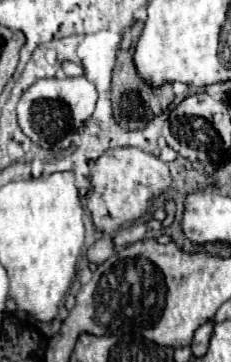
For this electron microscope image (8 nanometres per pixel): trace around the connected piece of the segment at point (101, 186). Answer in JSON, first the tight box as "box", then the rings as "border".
{"box":[87,146,171,264],"border":[[[123,146],[123,148],[107,150],[95,162],[95,168],[91,172],[93,192],[89,192],[87,208],[91,212],[95,228],[103,230],[105,236],[87,250],[89,262],[103,264],[113,254],[113,242],[111,242],[111,238],[115,236],[115,232],[125,222],[137,220],[147,210],[147,206],[151,204],[153,196],[165,192],[169,188],[169,184],[171,184],[169,168],[157,156],[153,156],[153,154],[145,152],[145,150],[133,148],[133,146]]]}

